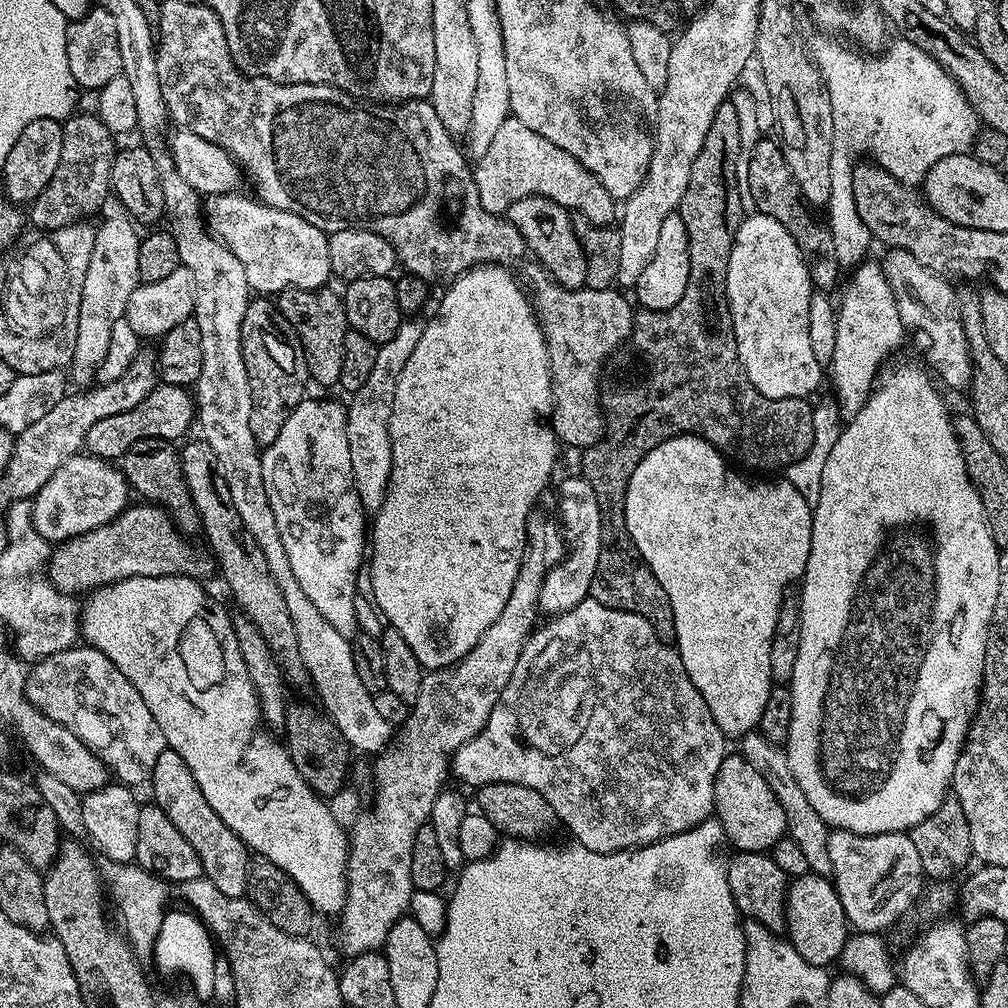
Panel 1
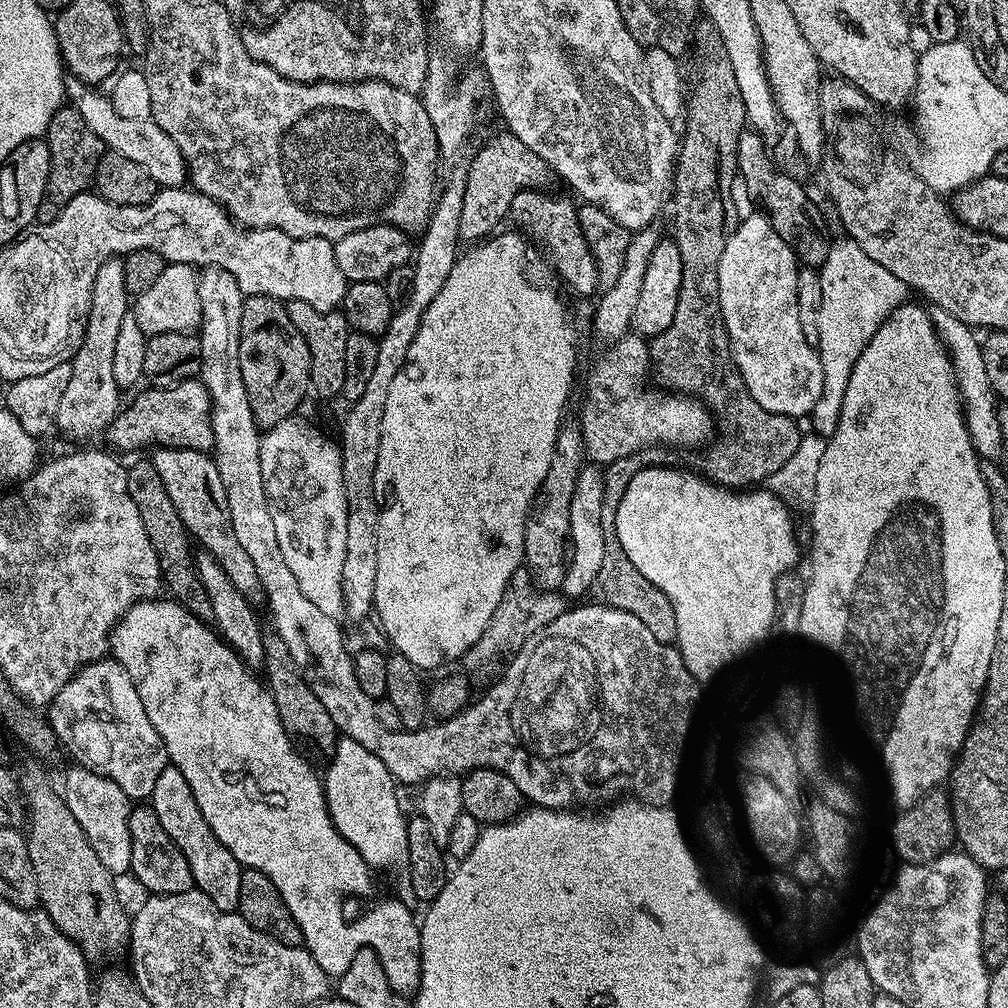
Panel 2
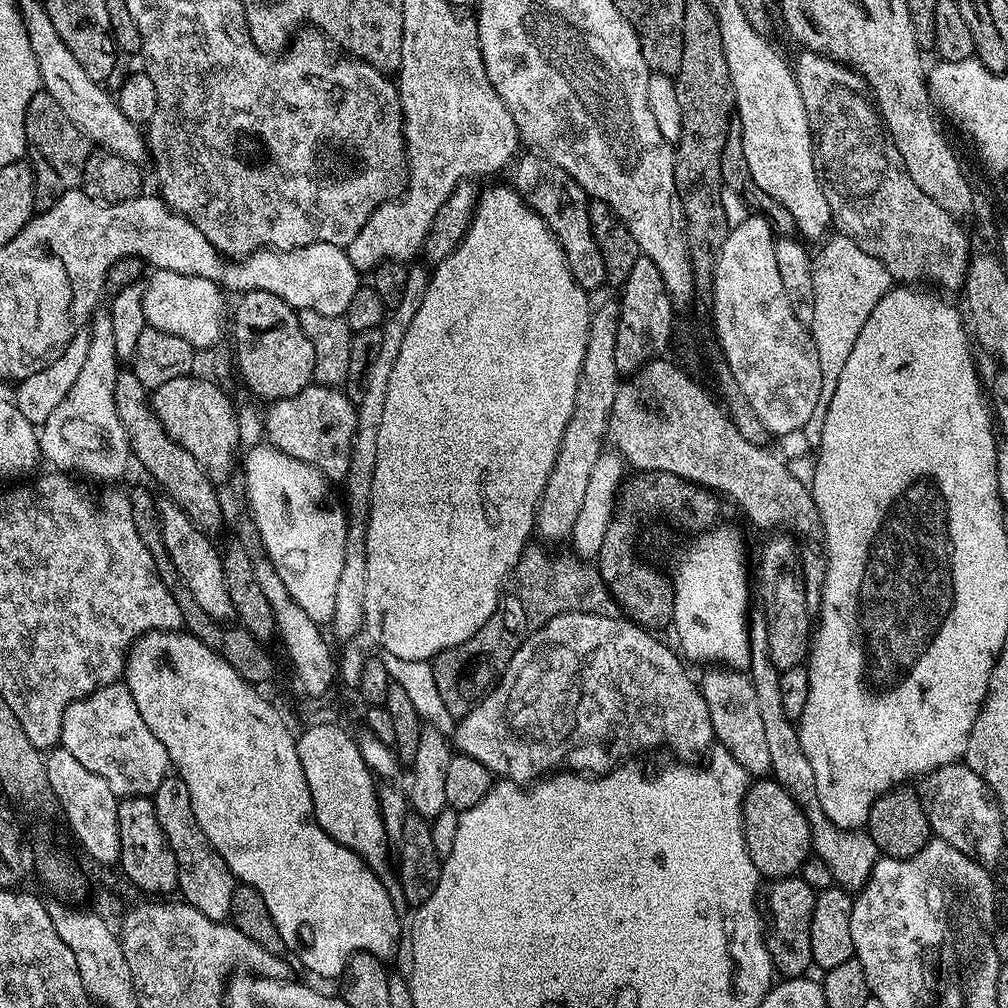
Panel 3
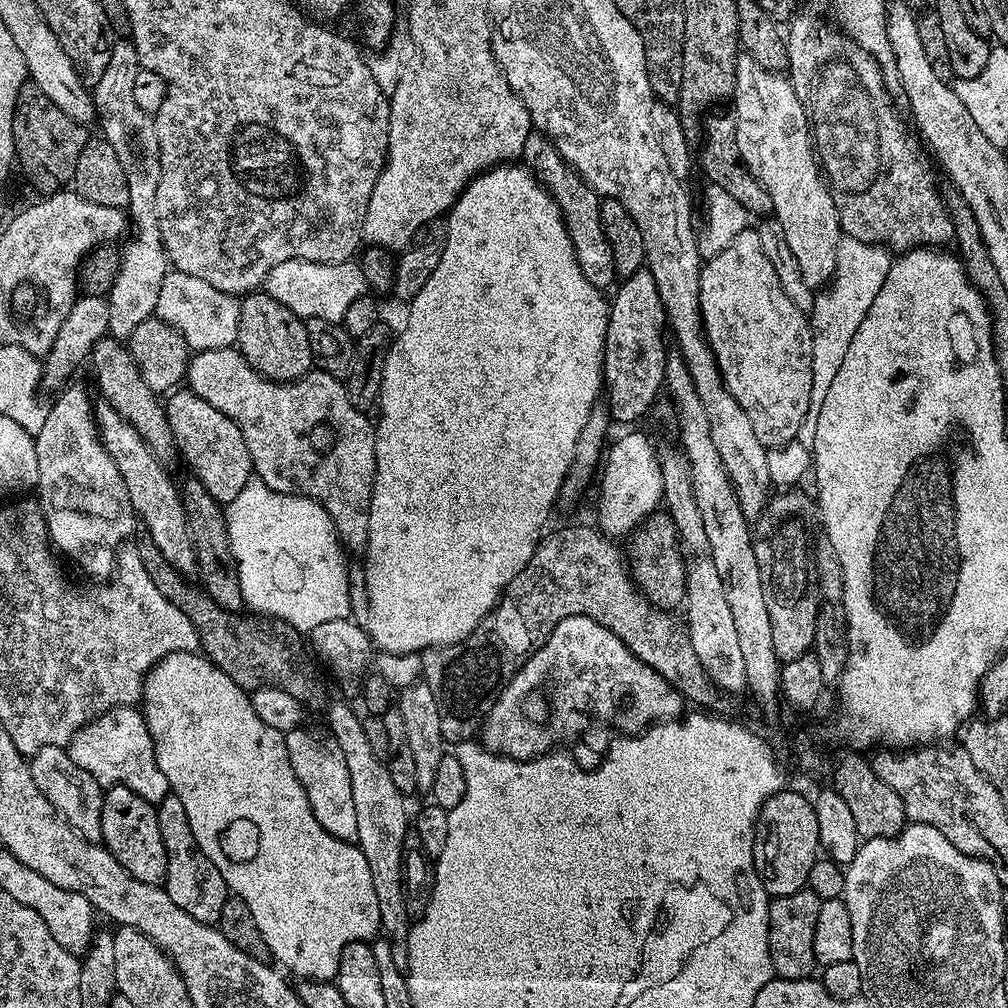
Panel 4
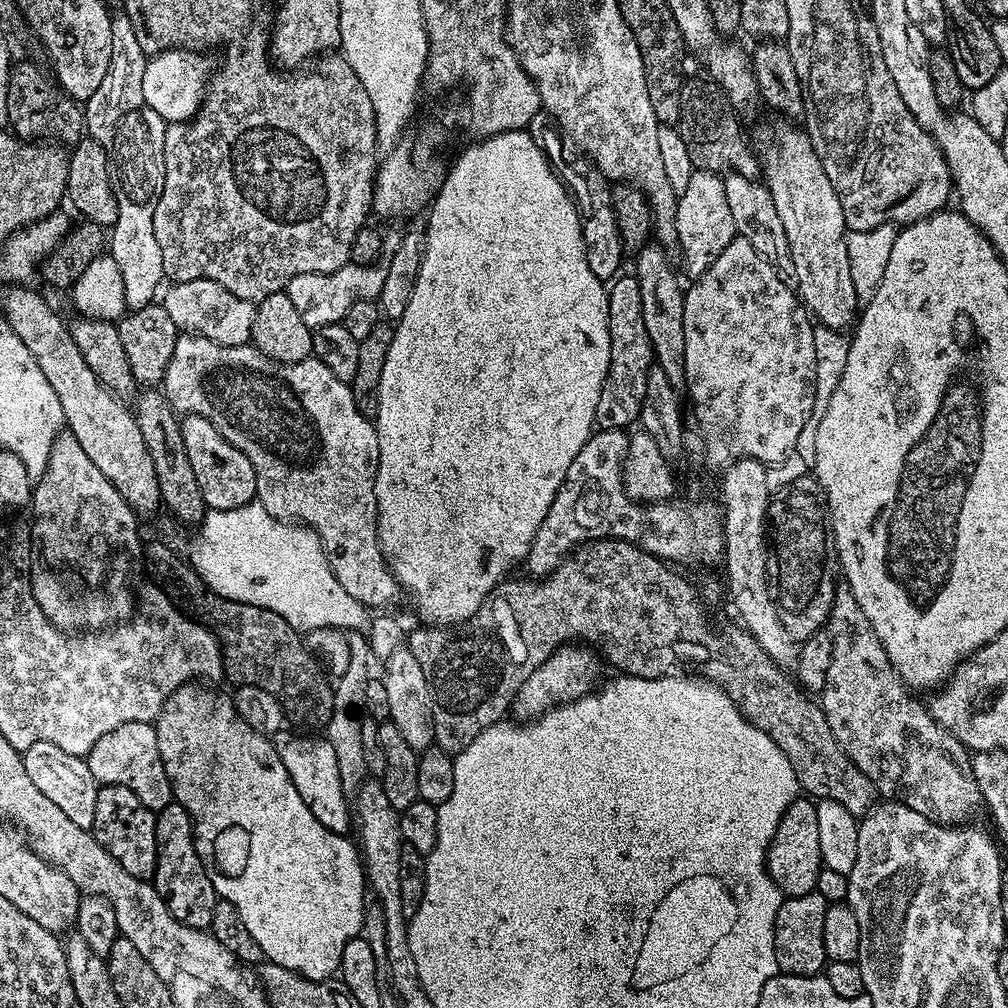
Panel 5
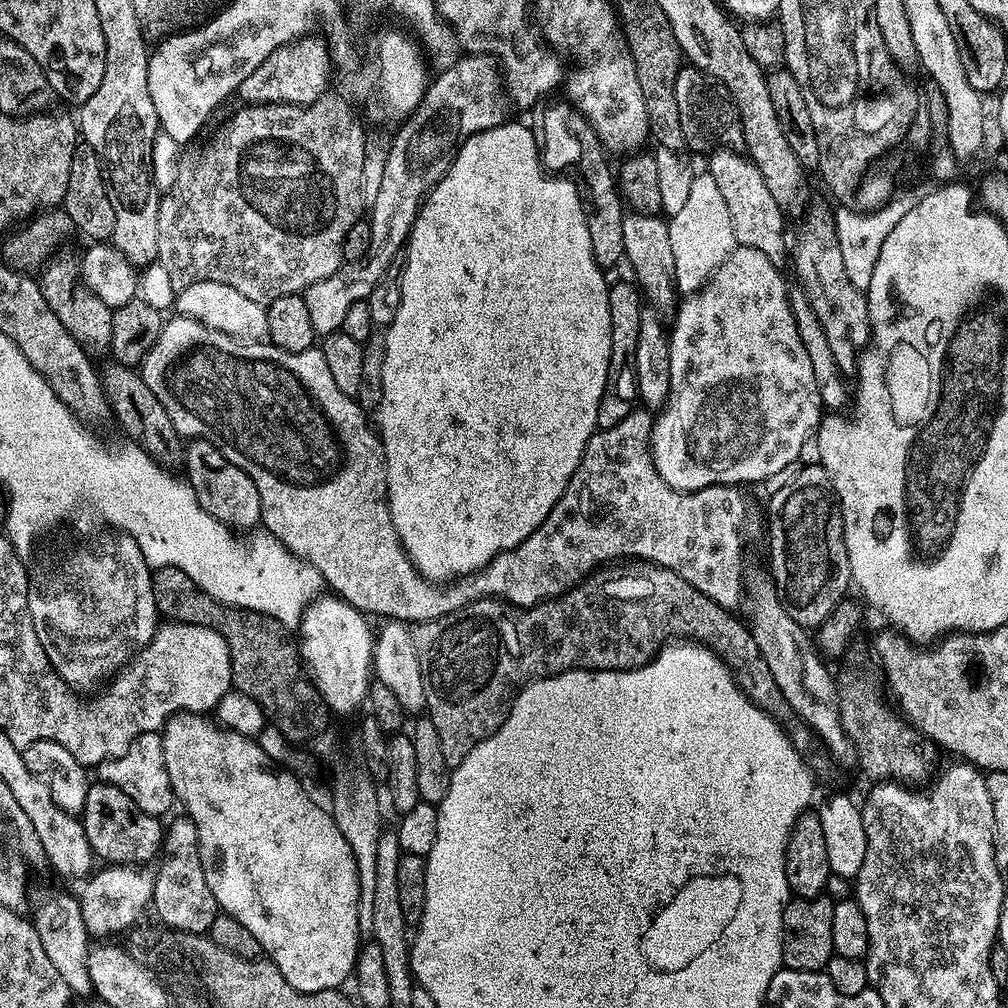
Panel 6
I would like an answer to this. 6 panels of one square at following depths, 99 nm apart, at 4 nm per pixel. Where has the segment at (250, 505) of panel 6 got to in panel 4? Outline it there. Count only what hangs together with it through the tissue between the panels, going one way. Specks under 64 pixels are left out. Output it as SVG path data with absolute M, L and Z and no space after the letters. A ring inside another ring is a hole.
M176 390L167 397L164 412L170 422L174 448L184 455L186 463L192 467L191 475L206 486L206 494L226 506L238 498L242 486L253 479L254 469L250 450L246 450L246 438L242 438L242 430L222 410L210 406L206 398L198 398L191 390Z

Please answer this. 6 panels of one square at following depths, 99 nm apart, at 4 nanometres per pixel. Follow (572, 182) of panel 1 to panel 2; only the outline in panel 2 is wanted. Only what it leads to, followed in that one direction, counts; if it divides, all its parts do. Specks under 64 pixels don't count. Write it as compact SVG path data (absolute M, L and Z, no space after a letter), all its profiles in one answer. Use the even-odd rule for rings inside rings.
M501 131L501 136L493 138L476 152L476 157L466 167L464 197L460 211L460 238L464 242L479 242L497 231L500 219L509 215L514 198L527 188L539 189L550 176L550 167L526 142L518 142L511 132Z

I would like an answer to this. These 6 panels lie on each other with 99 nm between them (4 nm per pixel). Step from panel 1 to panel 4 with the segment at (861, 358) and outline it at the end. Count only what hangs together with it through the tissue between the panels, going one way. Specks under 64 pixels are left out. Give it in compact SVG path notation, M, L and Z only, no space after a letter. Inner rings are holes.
M844 236L836 251L836 269L830 283L815 293L816 301L810 313L812 397L806 410L806 418L802 426L798 426L795 438L809 450L814 446L814 430L818 430L818 414L822 414L822 401L826 398L826 390L830 390L830 382L834 382L834 377L842 366L842 358L846 358L846 350L850 350L850 338L858 334L862 318L866 318L870 306L874 306L874 298L878 298L878 290L882 290L882 282L886 282L886 274L893 259L893 253L883 244L867 244L853 236Z

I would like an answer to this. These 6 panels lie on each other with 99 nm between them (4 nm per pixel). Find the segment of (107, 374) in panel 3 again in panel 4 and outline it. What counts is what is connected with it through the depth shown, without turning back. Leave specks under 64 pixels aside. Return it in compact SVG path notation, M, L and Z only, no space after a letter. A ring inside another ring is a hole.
M65 387L57 395L61 396L56 401L51 401L46 422L42 422L42 430L34 436L38 454L38 503L48 527L51 547L61 557L69 556L86 575L108 578L116 566L116 553L127 541L124 539L127 536L129 539L138 527L138 517L132 510L130 494L126 494L126 482L122 474L118 474L114 458L110 458L110 454L104 449L104 443L100 441L99 432L96 431L94 400L88 397L86 389L72 387Z

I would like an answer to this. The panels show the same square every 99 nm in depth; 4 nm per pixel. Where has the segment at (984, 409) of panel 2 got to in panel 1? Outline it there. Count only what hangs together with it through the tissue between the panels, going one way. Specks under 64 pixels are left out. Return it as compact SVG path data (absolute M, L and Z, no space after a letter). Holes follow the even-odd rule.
M893 248L885 253L882 267L886 282L890 282L890 290L894 290L898 314L905 329L912 331L913 328L924 339L923 363L931 369L934 376L936 371L935 379L945 389L953 388L954 391L963 393L972 385L972 359L966 342L966 330L962 330L962 318L958 314L956 288L945 277L922 266L922 262L918 262L918 258L914 258L914 254L904 248Z

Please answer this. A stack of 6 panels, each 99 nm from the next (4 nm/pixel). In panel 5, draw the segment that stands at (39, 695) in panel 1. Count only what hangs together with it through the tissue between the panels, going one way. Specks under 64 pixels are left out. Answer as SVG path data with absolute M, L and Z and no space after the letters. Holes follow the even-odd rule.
M126 722L118 726L118 730L110 730L110 734L102 734L102 738L98 738L98 742L94 742L94 746L88 751L86 759L90 766L90 774L94 774L97 785L126 786L126 790L134 790L142 806L146 806L154 813L174 803L172 780L166 778L166 770L158 754L156 729L152 724Z

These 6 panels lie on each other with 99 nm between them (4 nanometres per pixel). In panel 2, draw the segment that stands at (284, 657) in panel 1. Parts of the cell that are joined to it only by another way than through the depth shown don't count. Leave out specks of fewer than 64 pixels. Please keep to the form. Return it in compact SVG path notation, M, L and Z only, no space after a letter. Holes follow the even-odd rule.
M157 447L152 454L150 462L154 470L158 470L162 484L166 486L166 494L170 494L170 502L174 510L178 510L178 518L182 518L189 537L216 559L218 566L226 570L230 582L242 590L247 600L259 601L259 596L260 599L262 596L260 575L258 570L254 570L254 558L249 558L234 534L234 522L230 522L230 502L226 502L226 486L222 486L215 459L207 452L185 448Z

